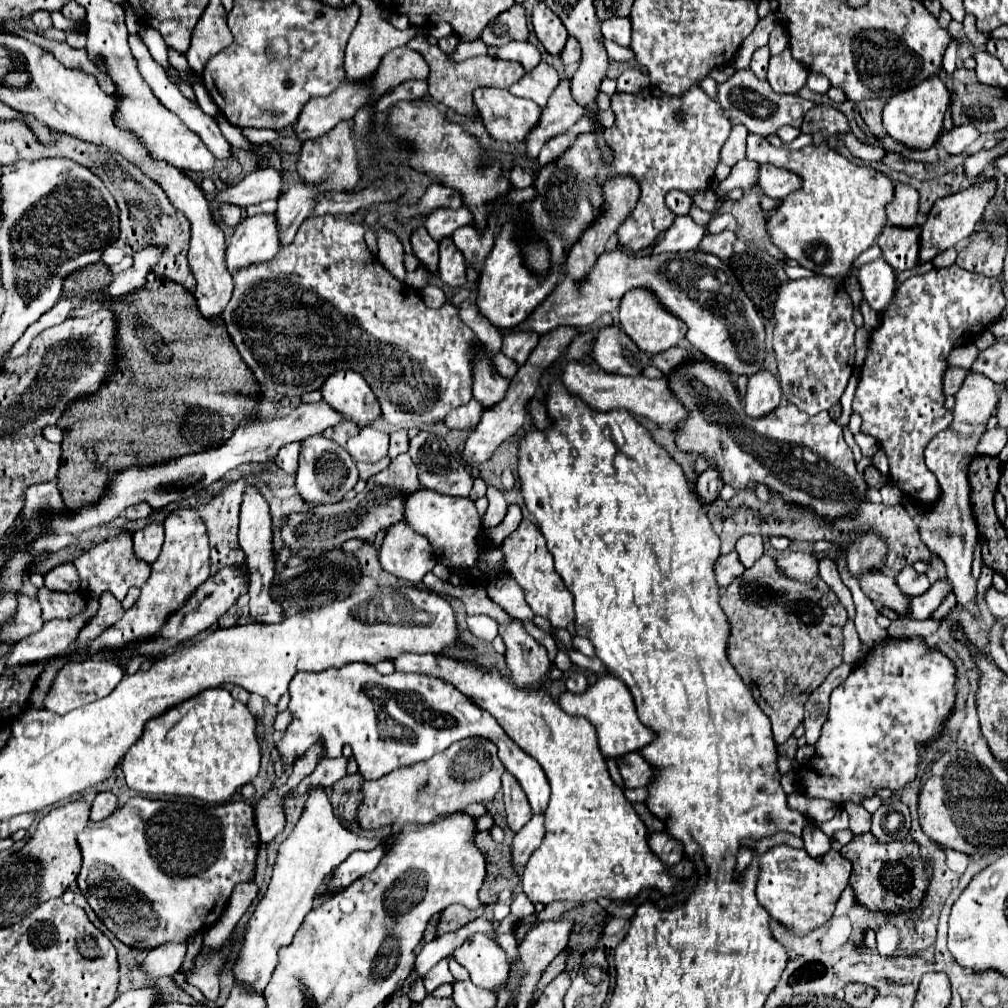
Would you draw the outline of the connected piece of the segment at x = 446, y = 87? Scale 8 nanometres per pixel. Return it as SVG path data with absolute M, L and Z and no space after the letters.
M417 29L415 39L411 39L407 43L407 47L419 51L427 59L427 63L431 67L431 73L427 77L429 95L435 101L451 107L453 111L457 111L461 115L477 115L477 111L475 111L477 107L475 107L473 95L471 95L475 87L501 87L501 89L507 89L525 73L525 69L519 63L515 63L515 61L501 61L501 59L495 59L491 55L473 57L473 59L465 59L461 63L453 63L437 45L431 45L425 35L427 35L425 29Z

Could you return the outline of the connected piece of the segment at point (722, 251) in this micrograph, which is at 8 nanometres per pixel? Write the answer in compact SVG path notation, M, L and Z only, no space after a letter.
M707 231L707 235L703 237L703 247L699 247L699 251L703 253L713 253L717 255L721 261L729 261L729 257L733 255L733 241L735 241L735 233L733 231L723 231L719 235L711 235Z

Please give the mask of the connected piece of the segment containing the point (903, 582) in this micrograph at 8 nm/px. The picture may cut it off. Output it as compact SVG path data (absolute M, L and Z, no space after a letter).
M903 567L903 571L897 575L897 583L899 583L899 589L905 593L905 595L919 595L919 589L915 587L915 579L917 579L919 573L913 571L913 567Z

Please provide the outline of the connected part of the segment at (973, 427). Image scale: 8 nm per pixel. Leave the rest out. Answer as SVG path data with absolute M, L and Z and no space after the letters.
M967 373L959 393L955 397L947 397L945 405L949 411L953 409L953 421L947 431L941 431L935 435L929 445L925 447L925 463L929 471L937 477L941 495L933 505L927 505L921 509L919 515L919 529L921 539L925 545L937 553L945 565L947 565L947 577L953 585L953 591L957 595L959 605L963 605L967 611L977 615L977 603L975 603L975 579L971 577L971 561L973 561L973 549L977 543L977 529L975 519L969 505L969 479L967 479L967 467L975 455L975 447L979 443L979 437L987 429L987 421L993 415L999 401L997 385L991 383L985 375L979 373Z

